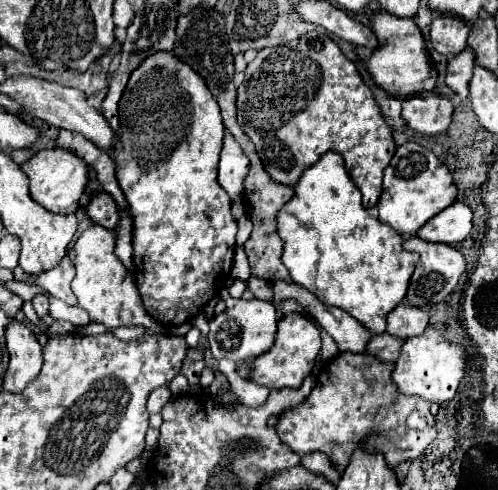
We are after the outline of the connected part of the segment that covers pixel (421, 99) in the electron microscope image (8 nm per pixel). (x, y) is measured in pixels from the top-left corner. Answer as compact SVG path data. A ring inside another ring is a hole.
M434 91L408 97L402 103L402 117L422 135L444 133L452 123L452 111L454 107L450 99Z

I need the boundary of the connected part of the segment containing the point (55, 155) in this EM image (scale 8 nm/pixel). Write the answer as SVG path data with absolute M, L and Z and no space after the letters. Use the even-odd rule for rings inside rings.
M44 149L36 153L30 161L22 165L22 171L26 173L30 181L30 195L34 201L38 201L44 209L68 215L78 209L78 199L82 197L86 185L88 185L88 167L82 159L78 159L72 151L66 149Z

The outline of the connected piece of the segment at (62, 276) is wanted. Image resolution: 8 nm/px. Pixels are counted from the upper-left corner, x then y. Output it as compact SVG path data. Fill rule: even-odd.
M68 255L62 259L62 263L56 269L50 269L50 271L44 271L40 275L34 275L34 279L36 279L38 287L42 287L50 295L62 299L66 305L77 305L77 298L72 293L70 285L72 279L74 279L74 263L70 261Z

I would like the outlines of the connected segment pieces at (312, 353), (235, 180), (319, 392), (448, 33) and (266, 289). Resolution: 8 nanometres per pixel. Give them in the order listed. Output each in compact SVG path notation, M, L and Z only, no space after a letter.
M300 313L286 315L278 323L278 333L276 333L274 347L268 353L256 357L250 363L248 379L254 381L254 383L258 383L258 385L264 385L268 389L284 389L284 387L298 389L302 385L304 377L308 377L312 373L312 367L316 363L320 345L322 345L322 341L320 341L320 329L310 319L306 319Z
M226 131L224 147L220 153L220 169L218 169L218 183L224 187L224 191L230 195L232 201L240 201L244 193L244 177L248 175L250 161L242 153L240 145L230 137Z
M340 353L330 363L324 365L316 379L316 387L312 393L296 407L288 409L278 425L276 431L280 439L298 455L308 455L314 451L324 453L330 457L332 465L338 469L338 473L344 473L354 449L358 445L364 445L366 453L382 453L388 467L394 469L402 461L414 461L418 459L424 449L436 439L436 427L434 427L434 415L430 413L430 403L422 401L420 397L408 397L402 395L394 381L392 381L392 365L384 363L378 357L360 355L360 353Z
M436 15L430 27L430 41L434 51L452 59L454 55L466 49L468 31L470 31L470 25L460 21L458 17Z
M250 277L248 281L248 289L258 297L258 299L264 299L264 301L272 301L272 285L264 279L256 279L256 277Z

